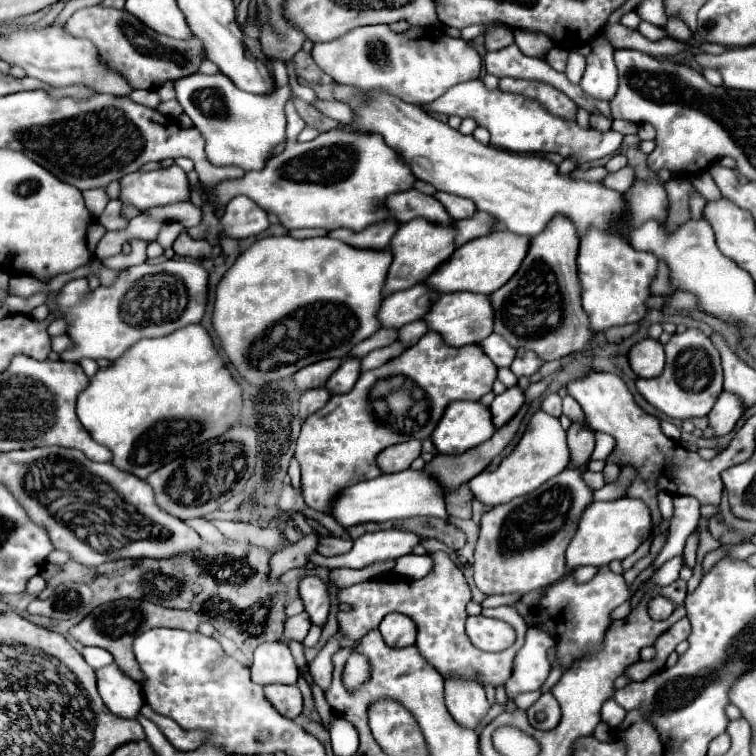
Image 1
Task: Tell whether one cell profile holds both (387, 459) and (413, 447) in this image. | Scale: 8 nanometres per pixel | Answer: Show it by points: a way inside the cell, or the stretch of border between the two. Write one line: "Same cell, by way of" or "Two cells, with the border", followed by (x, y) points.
Same cell, by way of (400, 451)

